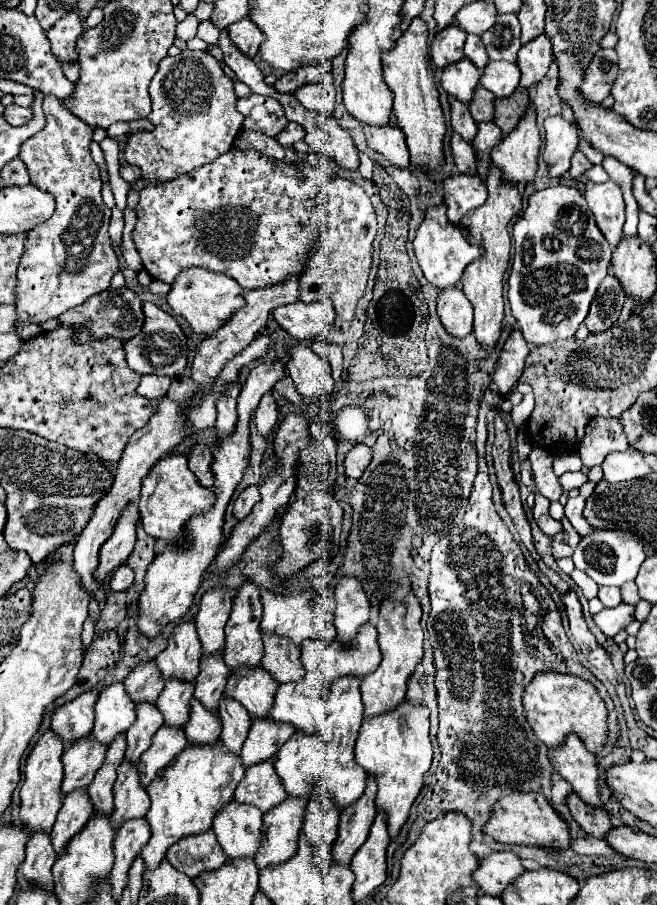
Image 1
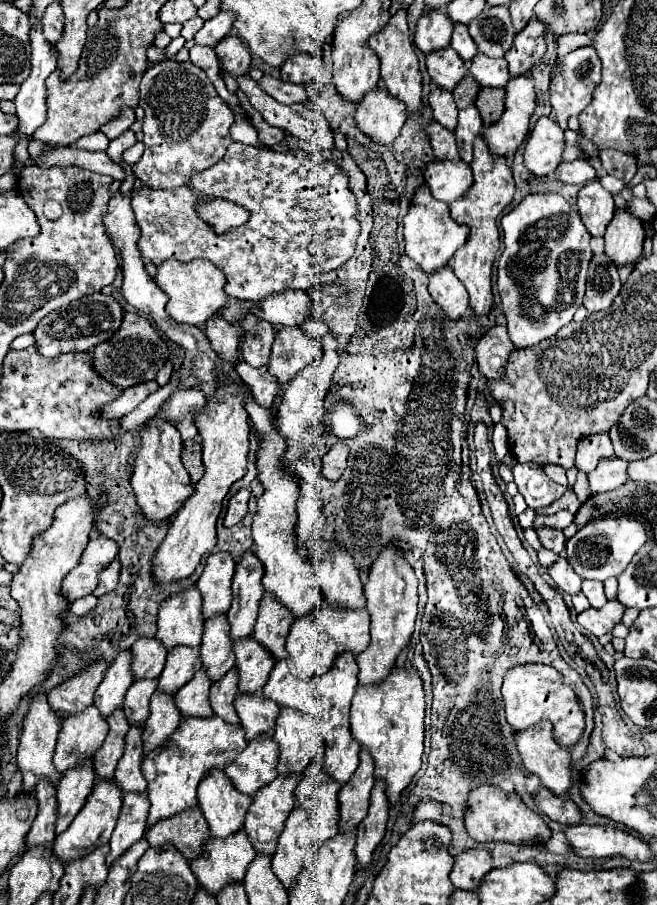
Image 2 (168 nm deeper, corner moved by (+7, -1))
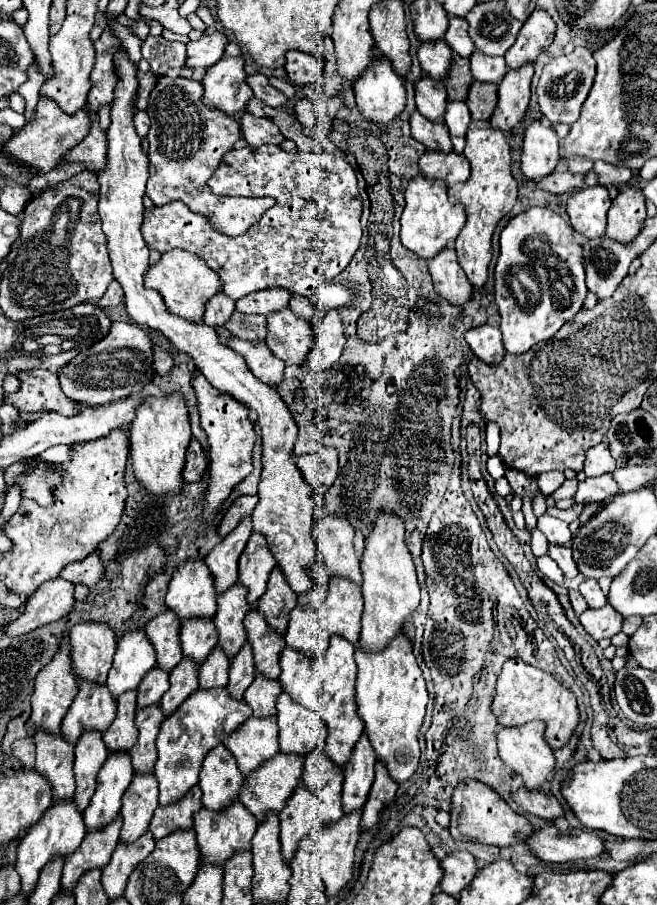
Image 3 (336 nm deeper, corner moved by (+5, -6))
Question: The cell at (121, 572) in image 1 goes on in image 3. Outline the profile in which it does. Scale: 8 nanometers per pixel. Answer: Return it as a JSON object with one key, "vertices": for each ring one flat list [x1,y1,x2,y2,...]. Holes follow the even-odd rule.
{"vertices":[[94,552,94,554,90,554,88,558,84,558,82,562,68,564,68,566,62,570,60,578,70,580,70,582,74,582,74,584,84,584,84,586,88,586,88,588,92,590,92,588,98,586,98,582,102,580,102,574,104,574,104,570,102,570,100,554]]}

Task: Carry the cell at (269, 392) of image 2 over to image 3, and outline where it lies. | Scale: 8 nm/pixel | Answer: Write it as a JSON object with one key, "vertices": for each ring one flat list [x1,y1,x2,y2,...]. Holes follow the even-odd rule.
{"vertices":[[236,336,230,338,228,346,240,354,248,366,248,370,260,378,264,384,268,386,278,386,282,382,282,372,284,372,284,362,274,358,270,354,270,350,264,344,254,344,254,342,246,342,240,340]]}

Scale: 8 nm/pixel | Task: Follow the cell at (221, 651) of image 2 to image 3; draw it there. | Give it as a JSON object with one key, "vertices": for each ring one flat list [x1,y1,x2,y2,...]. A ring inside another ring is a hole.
{"vertices":[[238,582,222,596,218,596,218,612,214,616,214,624,218,630,218,646,228,658,234,658,246,644,246,630,242,626,246,612,246,590,244,586,238,586]]}

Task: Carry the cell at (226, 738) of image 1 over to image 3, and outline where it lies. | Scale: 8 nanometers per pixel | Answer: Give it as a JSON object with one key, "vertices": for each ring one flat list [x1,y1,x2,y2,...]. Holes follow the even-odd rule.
{"vertices":[[244,644,230,664,230,680,226,686,226,690,230,690,230,698,242,700,242,694,250,686,254,676,256,676,256,668,252,660,252,648,250,644]]}

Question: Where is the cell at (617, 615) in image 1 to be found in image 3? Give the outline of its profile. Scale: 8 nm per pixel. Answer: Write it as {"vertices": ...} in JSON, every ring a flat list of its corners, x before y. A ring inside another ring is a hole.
{"vertices":[[606,604,600,610,592,610,588,608,584,614,580,614,580,622,584,626,584,630,594,638,594,640,602,640,602,638,612,638,614,634,618,634,622,630,622,616,610,606]]}

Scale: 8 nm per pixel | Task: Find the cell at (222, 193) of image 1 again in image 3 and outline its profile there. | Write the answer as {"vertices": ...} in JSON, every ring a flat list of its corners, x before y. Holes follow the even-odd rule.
{"vertices":[[246,146,242,150,230,150,230,154,222,158,222,164,210,178,210,188,220,196,272,196,276,204,266,210,262,220,248,232,232,238,216,232,206,218,190,212,184,202,170,202,162,208,156,206,152,210,144,210,142,236,148,248,158,250,160,254,180,248,204,258,206,264,218,272,222,278,222,291,232,300,240,300,246,294,266,288,286,288,292,294,310,298,324,282,332,282,350,264,352,256,360,248,362,200,354,168,342,156,328,152,286,152,280,146]]}

